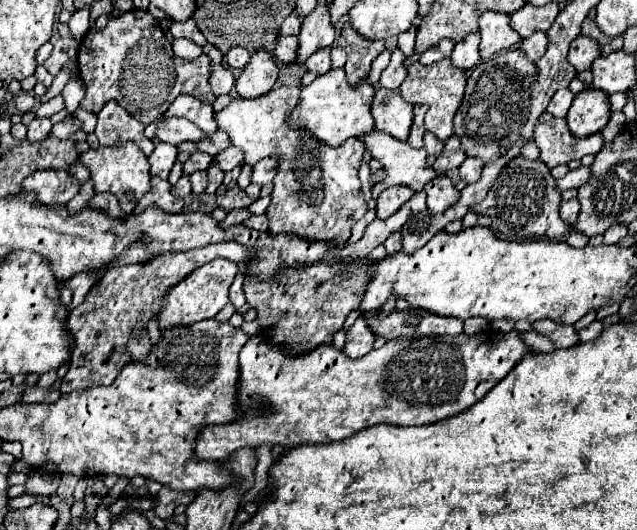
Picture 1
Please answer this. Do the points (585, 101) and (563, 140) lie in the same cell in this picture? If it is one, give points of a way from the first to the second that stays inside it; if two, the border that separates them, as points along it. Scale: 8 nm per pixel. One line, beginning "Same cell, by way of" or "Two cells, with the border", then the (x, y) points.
Two cells, with the border (566, 119), (570, 132), (579, 139), (587, 138), (588, 136), (592, 136), (592, 134), (595, 133), (600, 133)

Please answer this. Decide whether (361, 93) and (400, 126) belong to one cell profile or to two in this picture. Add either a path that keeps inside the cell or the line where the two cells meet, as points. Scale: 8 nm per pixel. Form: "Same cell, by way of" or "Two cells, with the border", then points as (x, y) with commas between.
Two cells, with the border (375, 127), (375, 122), (371, 113), (371, 103), (374, 94), (376, 93), (377, 87)

